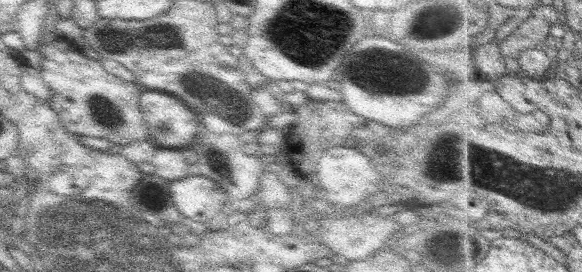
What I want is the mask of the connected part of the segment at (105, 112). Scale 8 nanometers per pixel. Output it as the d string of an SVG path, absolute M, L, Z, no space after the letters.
M56 38L42 48L41 74L54 92L50 104L58 112L60 123L68 132L106 138L123 147L130 142L151 140L140 107L144 92L140 84L108 73L102 60L88 58L72 40Z

